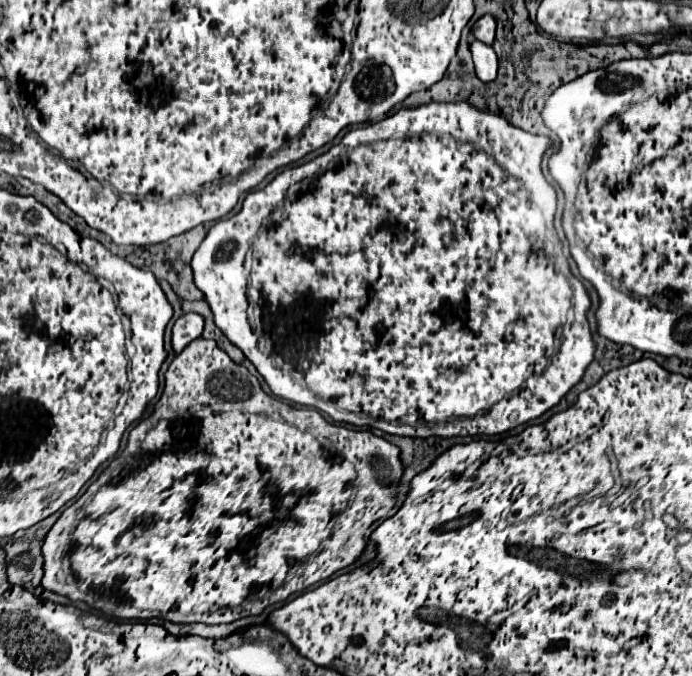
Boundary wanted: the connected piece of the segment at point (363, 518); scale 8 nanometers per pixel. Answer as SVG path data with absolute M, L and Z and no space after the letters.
M198 337L192 343L188 343L182 349L182 353L178 353L176 359L170 363L164 377L166 377L166 387L162 391L162 397L156 403L154 413L136 427L136 433L130 435L132 439L126 453L116 457L104 469L104 473L88 487L88 491L60 515L58 523L52 527L50 535L46 537L42 547L44 589L50 589L60 595L68 595L72 601L82 599L102 611L108 611L114 617L124 617L124 619L162 617L172 623L206 623L206 625L232 623L240 617L260 615L268 605L276 601L284 601L292 593L300 593L310 585L328 579L334 571L352 565L364 549L366 529L374 521L392 515L390 511L392 499L398 493L398 481L402 477L400 449L396 445L368 431L356 431L344 425L328 423L314 409L294 407L272 395L266 395L264 389L260 387L258 377L254 377L246 367L234 363L226 355L226 351L220 349L212 339Z

